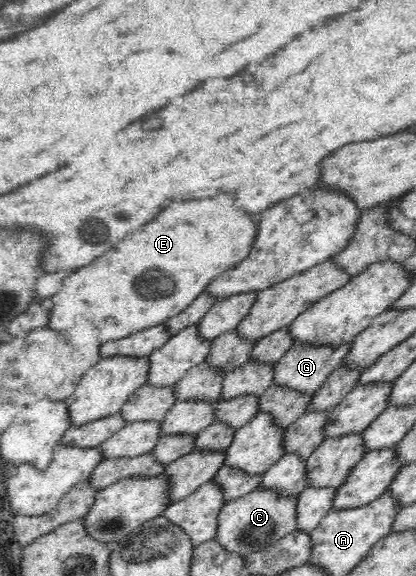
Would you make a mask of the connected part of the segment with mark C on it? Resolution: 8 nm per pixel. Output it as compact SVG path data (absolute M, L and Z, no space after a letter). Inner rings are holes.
M256 488L223 505L214 539L227 550L245 557L255 554L296 530L296 503L296 495L284 494L282 490Z

